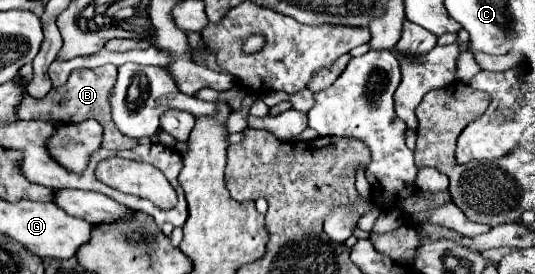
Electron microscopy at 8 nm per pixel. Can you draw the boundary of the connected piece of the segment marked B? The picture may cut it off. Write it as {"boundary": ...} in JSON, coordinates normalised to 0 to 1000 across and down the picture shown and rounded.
{"boundary":[[[198,234],[183,255],[138,255],[127,299],[112,321],[97,321],[82,358],[60,358],[52,336],[41,350],[41,372],[30,387],[34,438],[90,438],[90,445],[153,445],[161,431],[179,431],[194,460],[194,518],[191,533],[202,547],[236,547],[250,540],[258,511],[232,496],[217,453],[209,453],[209,401],[202,380],[202,350],[217,307],[217,241]]]}

